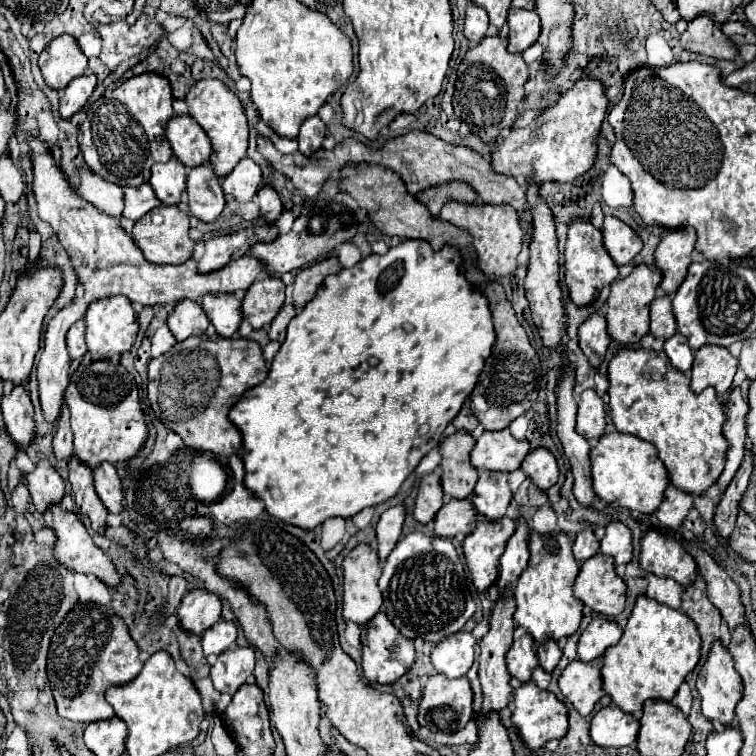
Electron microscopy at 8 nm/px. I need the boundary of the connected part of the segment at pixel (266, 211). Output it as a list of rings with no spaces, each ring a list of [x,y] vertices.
[[[268,184],[260,186],[258,194],[258,204],[260,204],[260,216],[264,216],[268,220],[268,224],[274,224],[278,220],[278,216],[282,214],[282,202],[280,196],[276,194],[276,190]]]

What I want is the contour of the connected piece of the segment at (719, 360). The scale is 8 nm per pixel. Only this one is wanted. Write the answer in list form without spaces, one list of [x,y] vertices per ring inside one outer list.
[[[704,344],[692,364],[692,390],[702,392],[708,386],[714,386],[718,394],[730,390],[734,374],[738,370],[738,358],[730,354],[724,346]]]

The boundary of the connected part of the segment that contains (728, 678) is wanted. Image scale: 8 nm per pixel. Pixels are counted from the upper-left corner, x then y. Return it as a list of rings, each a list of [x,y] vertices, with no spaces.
[[[714,642],[704,668],[700,670],[696,688],[702,696],[702,714],[708,720],[718,720],[722,726],[734,726],[734,708],[742,700],[742,678],[734,668],[728,650]]]

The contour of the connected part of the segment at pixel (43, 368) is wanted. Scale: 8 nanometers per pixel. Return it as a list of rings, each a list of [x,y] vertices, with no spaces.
[[[76,298],[70,306],[62,308],[60,312],[56,312],[56,316],[48,322],[48,328],[46,328],[46,334],[44,334],[44,352],[38,360],[38,386],[40,386],[40,404],[42,404],[42,412],[44,412],[44,418],[46,422],[50,424],[56,424],[56,420],[60,418],[60,410],[62,410],[62,404],[64,404],[64,390],[68,386],[68,380],[70,380],[70,356],[68,356],[68,348],[66,348],[66,332],[70,330],[70,326],[84,318],[84,312],[86,312],[86,302],[84,298]]]

